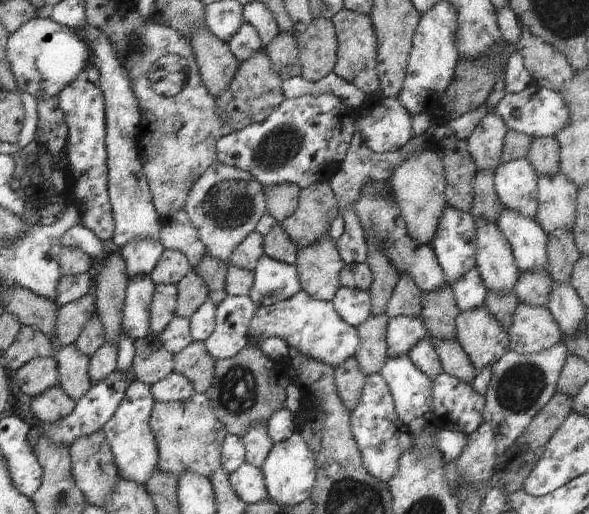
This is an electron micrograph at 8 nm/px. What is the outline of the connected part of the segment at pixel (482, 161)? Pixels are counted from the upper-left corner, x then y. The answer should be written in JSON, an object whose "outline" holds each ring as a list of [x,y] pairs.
{"outline":[[[486,114],[467,138],[468,150],[478,171],[500,165],[505,136],[509,129],[498,114]]]}

